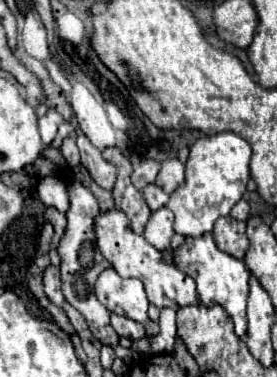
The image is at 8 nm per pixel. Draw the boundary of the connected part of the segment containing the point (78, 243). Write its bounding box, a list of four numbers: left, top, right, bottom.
[59,176,119,348]

